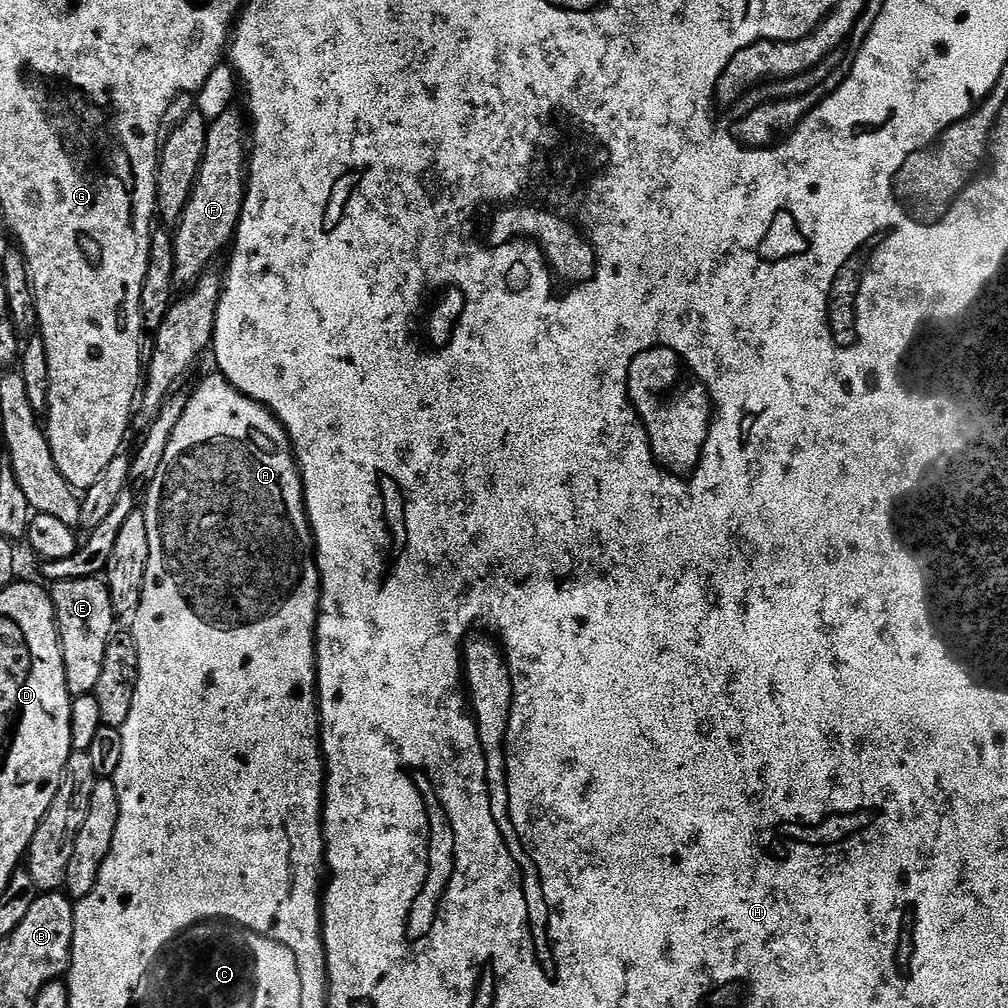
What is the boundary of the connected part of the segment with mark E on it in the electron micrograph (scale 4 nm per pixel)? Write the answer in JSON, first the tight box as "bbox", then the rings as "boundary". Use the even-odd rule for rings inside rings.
{"bbox":[50,578,118,698],"boundary":[[[100,578],[58,580],[51,585],[50,595],[60,631],[68,693],[74,698],[93,695],[98,686],[98,677],[102,674],[102,662],[106,658],[106,642],[110,642],[118,628],[118,617],[107,583]]]}

